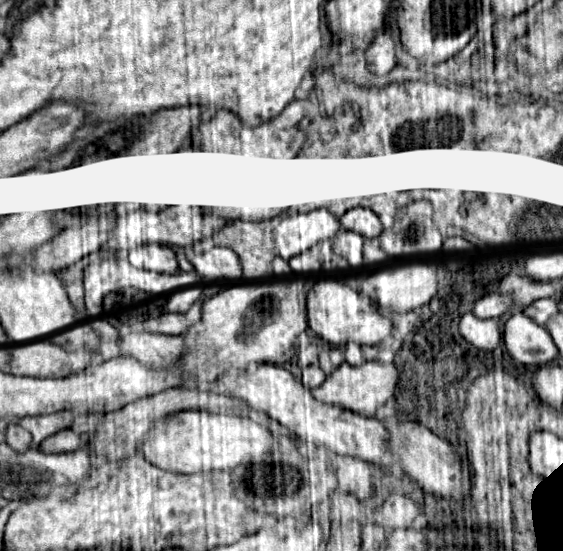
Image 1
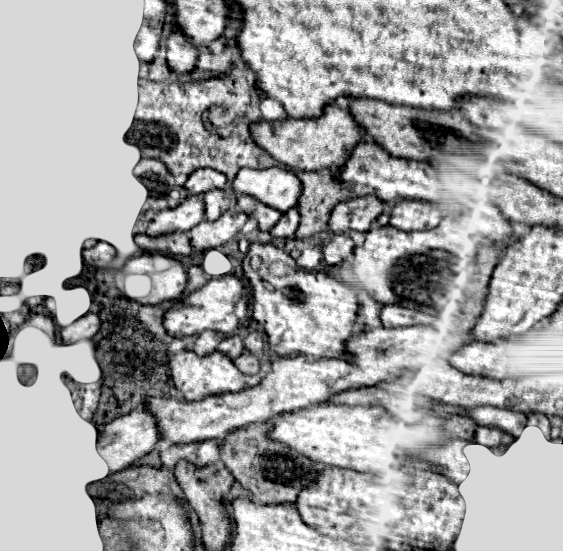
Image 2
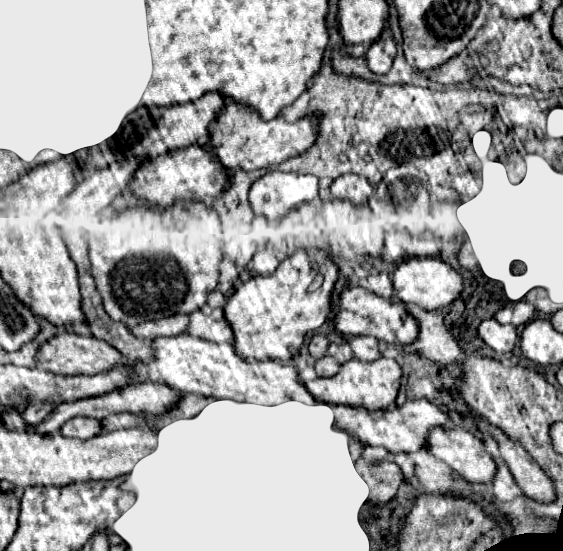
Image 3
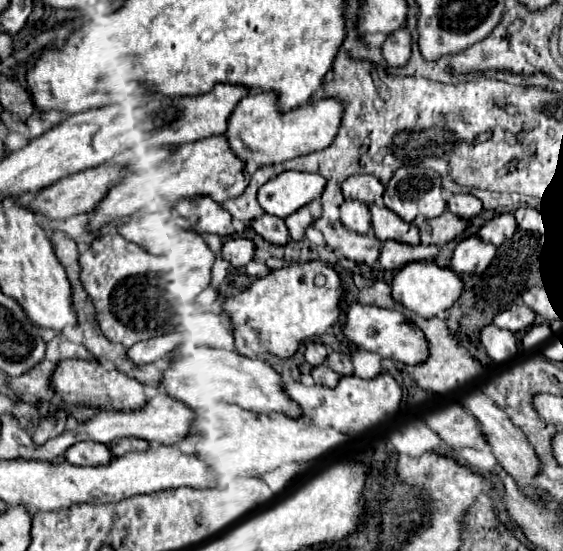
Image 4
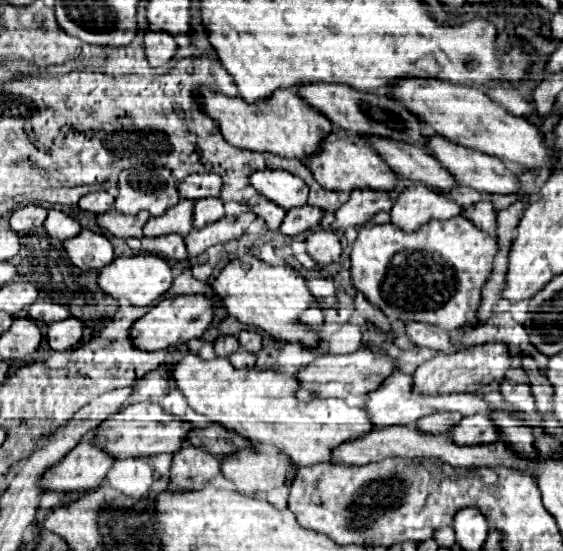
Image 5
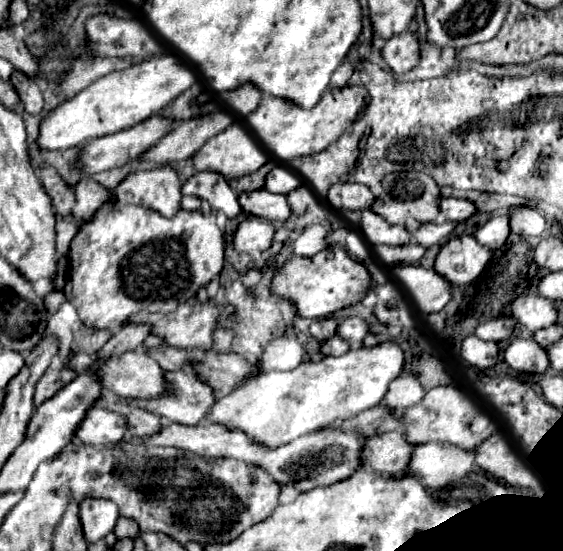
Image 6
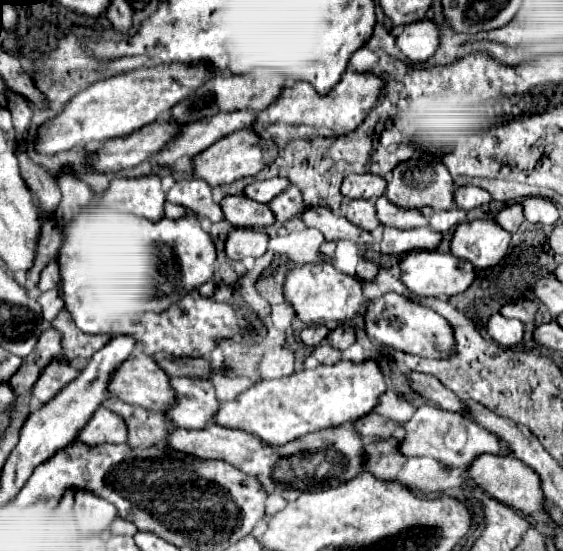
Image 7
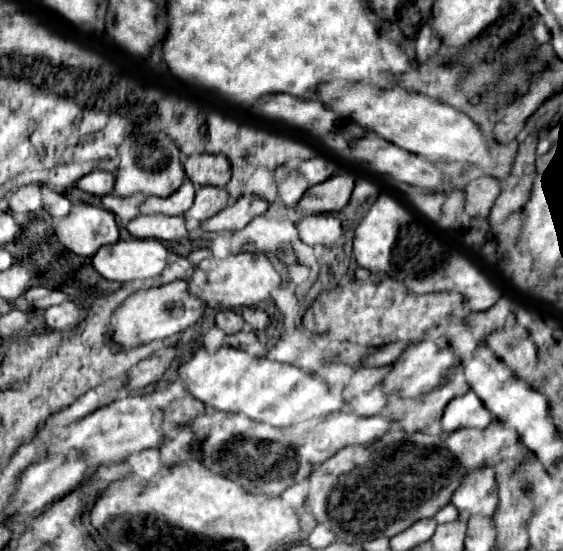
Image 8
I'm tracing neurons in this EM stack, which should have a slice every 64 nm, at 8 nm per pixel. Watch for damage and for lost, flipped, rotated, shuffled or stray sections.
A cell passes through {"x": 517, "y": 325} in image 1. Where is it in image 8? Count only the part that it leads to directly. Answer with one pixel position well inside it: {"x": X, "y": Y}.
{"x": 6, "y": 324}

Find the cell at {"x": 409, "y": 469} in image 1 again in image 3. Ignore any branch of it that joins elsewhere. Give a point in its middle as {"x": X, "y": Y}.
{"x": 463, "y": 450}

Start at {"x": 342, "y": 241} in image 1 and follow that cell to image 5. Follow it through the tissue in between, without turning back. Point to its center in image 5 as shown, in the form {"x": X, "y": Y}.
{"x": 205, "y": 211}

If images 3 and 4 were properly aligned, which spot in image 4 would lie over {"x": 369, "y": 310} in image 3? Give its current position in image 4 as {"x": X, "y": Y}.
{"x": 367, "y": 323}

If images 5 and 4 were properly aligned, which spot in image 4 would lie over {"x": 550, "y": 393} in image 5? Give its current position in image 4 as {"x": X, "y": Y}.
{"x": 23, "y": 418}

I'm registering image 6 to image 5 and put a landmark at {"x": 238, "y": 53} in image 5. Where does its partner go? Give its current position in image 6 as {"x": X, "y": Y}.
{"x": 313, "y": 62}

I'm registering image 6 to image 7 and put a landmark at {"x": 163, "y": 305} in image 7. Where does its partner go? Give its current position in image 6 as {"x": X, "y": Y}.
{"x": 170, "y": 299}

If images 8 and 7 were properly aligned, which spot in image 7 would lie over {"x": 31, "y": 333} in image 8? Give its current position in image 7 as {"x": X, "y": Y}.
{"x": 539, "y": 346}

